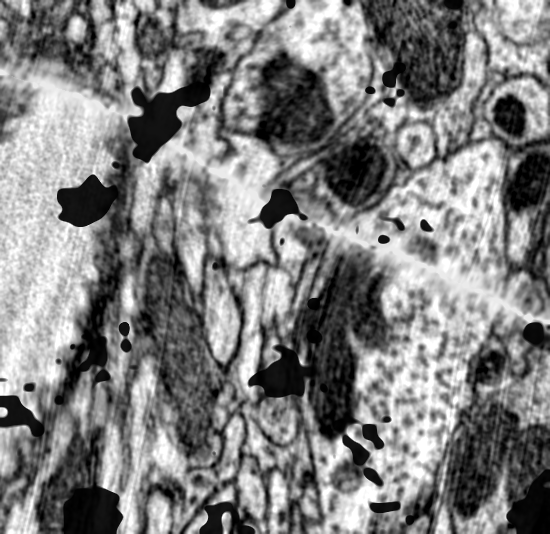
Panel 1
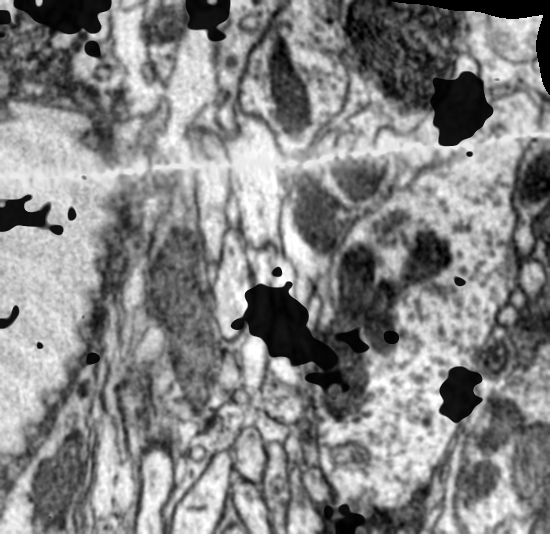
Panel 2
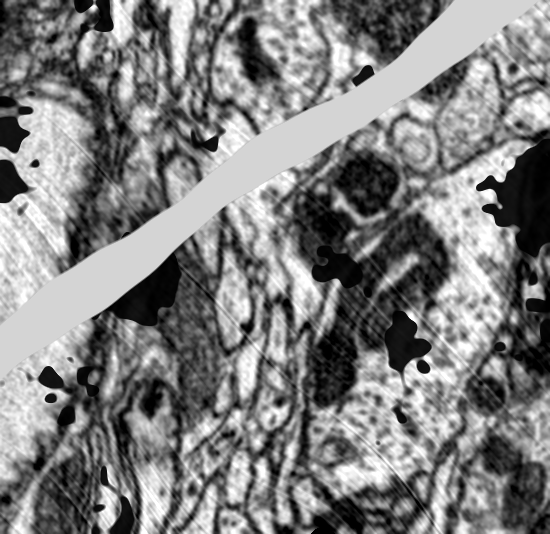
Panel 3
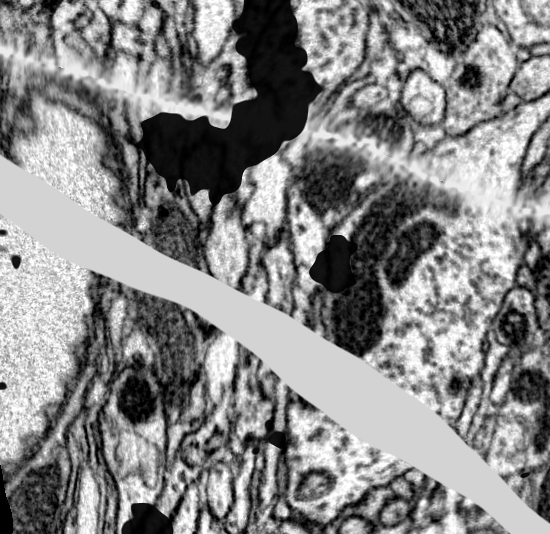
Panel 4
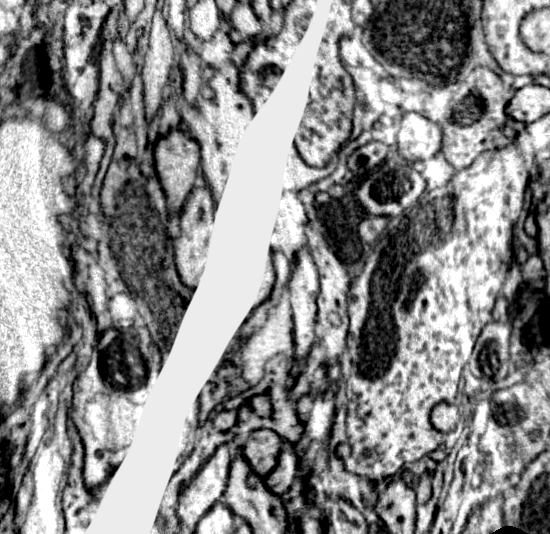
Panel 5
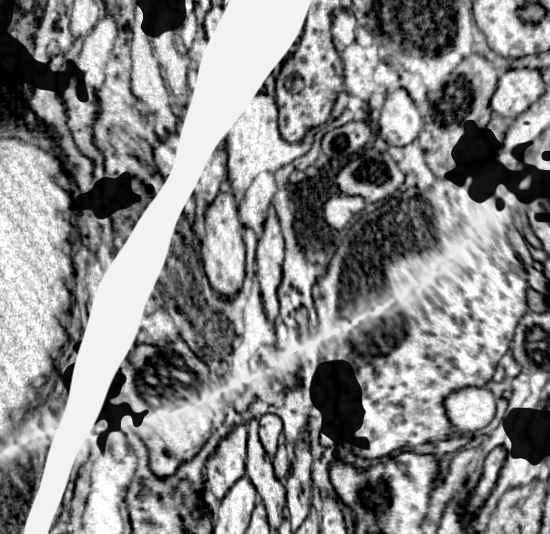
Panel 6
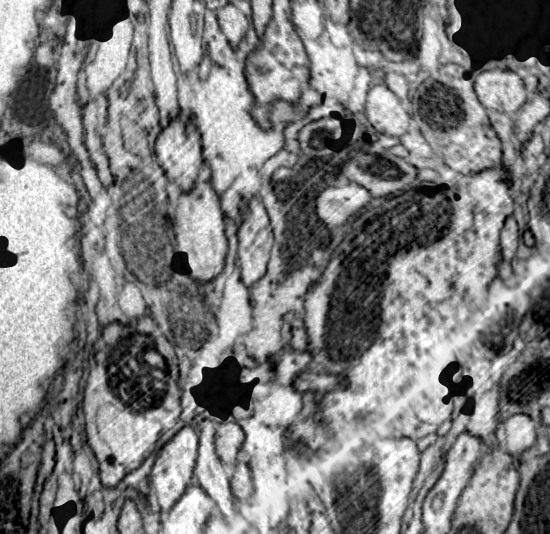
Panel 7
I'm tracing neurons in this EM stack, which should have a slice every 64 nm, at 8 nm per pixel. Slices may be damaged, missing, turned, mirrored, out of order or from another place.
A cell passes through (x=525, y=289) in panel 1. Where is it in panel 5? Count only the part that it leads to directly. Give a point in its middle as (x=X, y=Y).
(x=533, y=272)

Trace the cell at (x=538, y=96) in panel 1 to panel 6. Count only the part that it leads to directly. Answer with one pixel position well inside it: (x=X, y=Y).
(x=517, y=92)

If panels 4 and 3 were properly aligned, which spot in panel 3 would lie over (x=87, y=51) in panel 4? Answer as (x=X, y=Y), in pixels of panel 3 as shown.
(x=97, y=67)

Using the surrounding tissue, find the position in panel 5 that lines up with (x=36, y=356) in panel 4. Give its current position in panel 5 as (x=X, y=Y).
(x=16, y=327)

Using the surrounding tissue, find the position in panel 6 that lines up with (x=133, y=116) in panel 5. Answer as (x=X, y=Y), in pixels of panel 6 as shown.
(x=125, y=133)

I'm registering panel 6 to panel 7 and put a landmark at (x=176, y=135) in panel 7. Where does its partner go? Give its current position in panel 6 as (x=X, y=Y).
(x=172, y=135)

